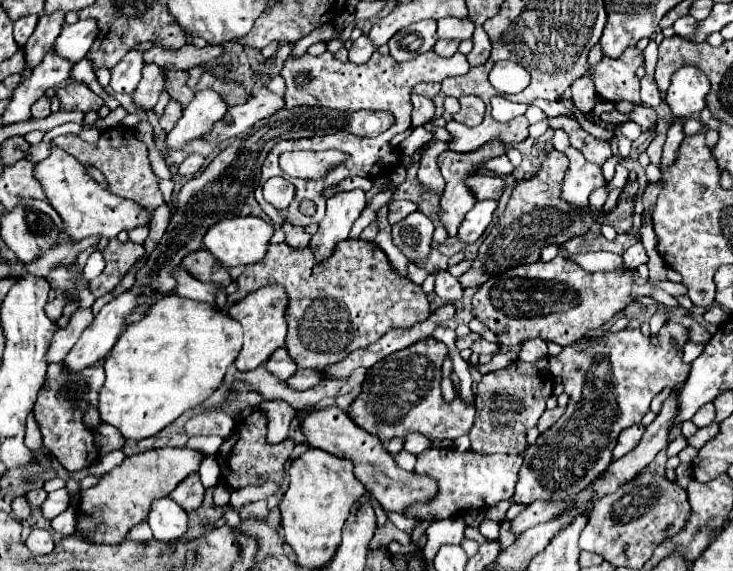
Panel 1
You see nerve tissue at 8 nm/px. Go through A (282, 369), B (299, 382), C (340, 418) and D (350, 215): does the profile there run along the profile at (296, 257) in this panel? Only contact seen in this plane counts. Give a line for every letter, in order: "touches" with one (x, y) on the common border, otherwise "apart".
A: touches (291, 357)
B: touches (310, 367)
C: apart
D: touches (329, 255)

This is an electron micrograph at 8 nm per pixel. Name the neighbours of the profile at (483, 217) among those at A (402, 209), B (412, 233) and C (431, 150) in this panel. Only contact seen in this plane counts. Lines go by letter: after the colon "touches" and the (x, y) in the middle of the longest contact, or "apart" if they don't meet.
A: apart
B: apart
C: apart

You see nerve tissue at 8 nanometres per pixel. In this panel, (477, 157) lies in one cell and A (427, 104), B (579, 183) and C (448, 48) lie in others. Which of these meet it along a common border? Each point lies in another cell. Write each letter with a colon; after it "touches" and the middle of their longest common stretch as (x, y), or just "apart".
A: apart
B: apart
C: apart

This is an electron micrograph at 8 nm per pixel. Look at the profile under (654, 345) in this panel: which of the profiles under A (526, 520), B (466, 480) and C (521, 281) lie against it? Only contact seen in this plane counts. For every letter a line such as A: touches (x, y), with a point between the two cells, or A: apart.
A: touches (545, 501)
B: touches (517, 475)
C: touches (574, 342)

